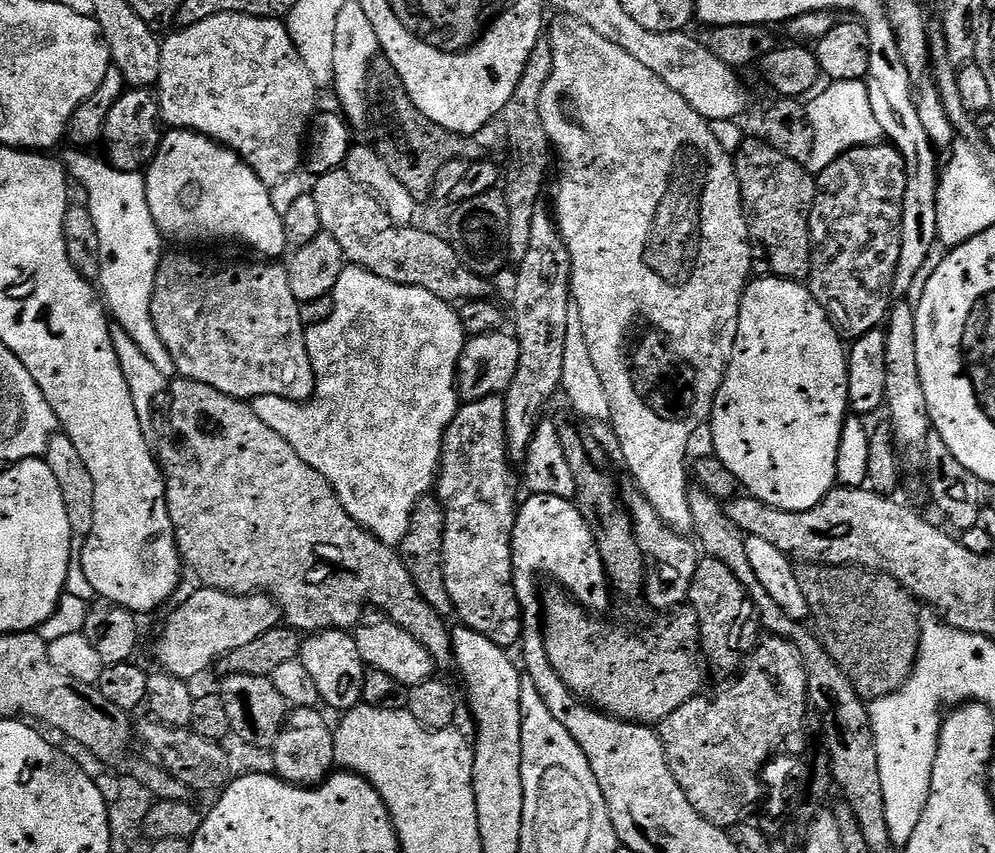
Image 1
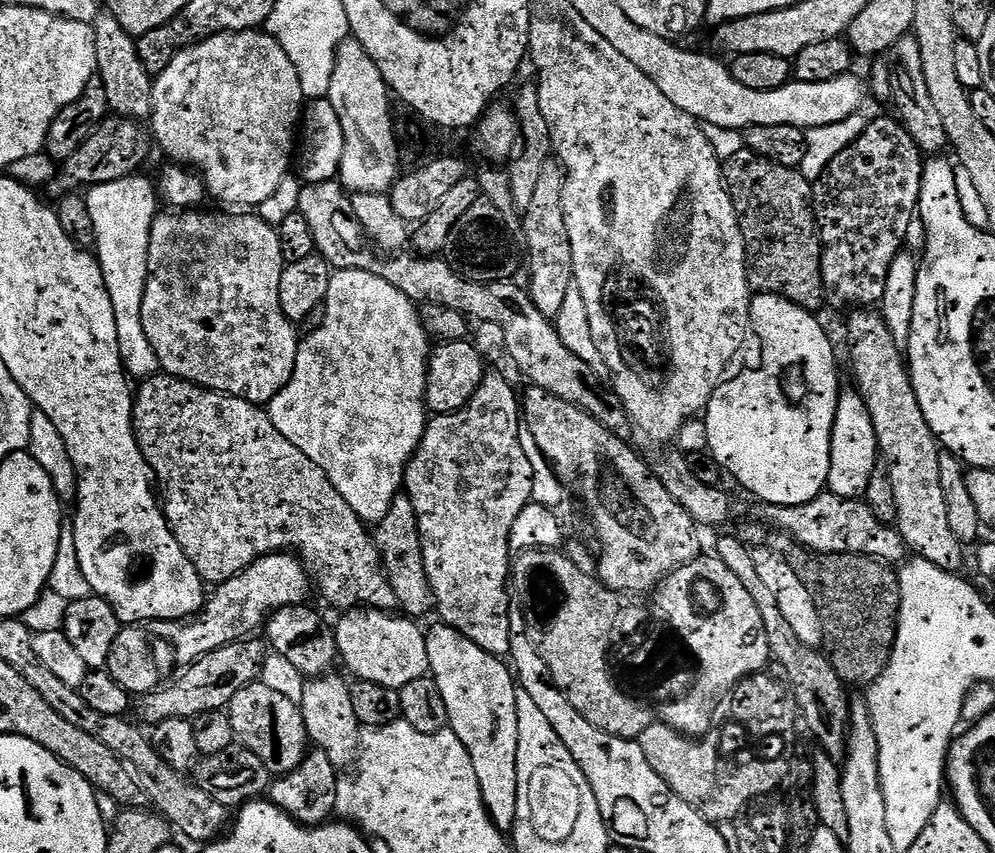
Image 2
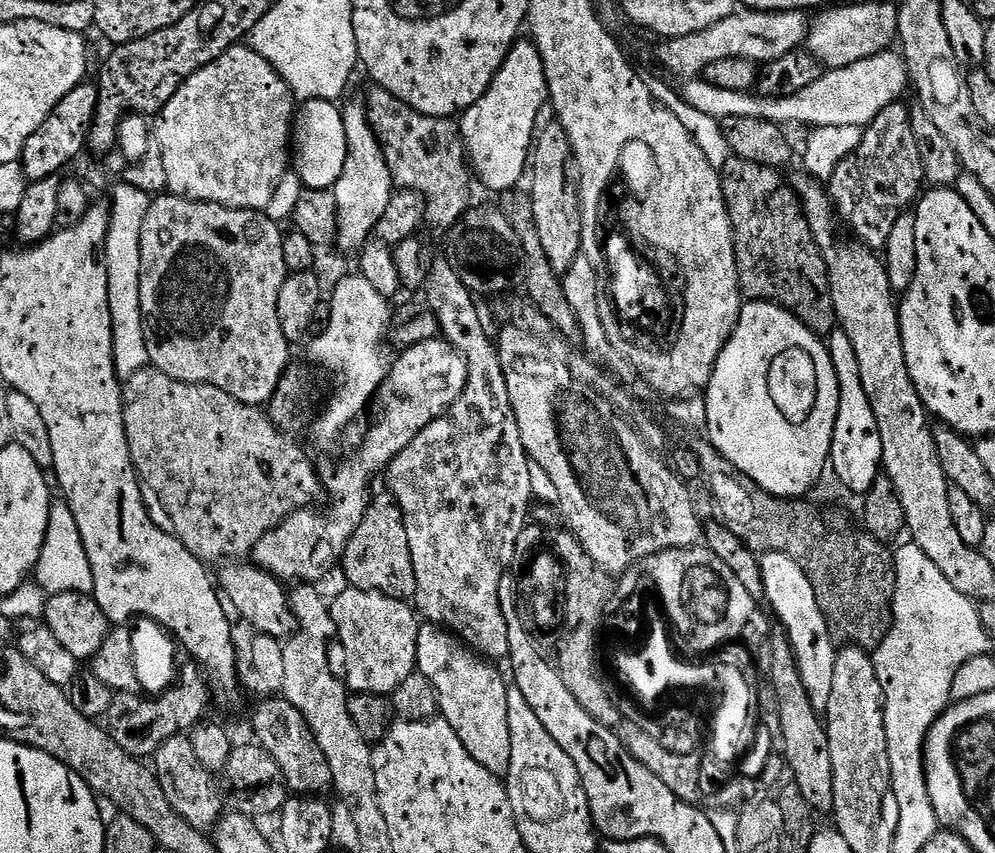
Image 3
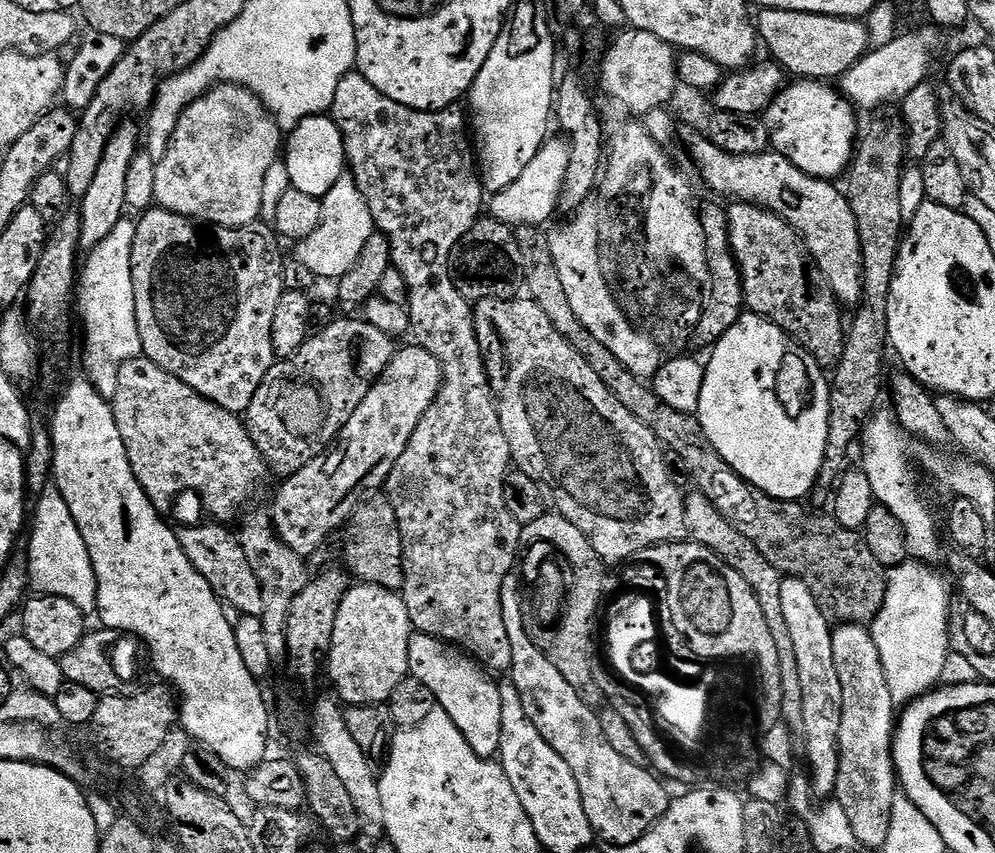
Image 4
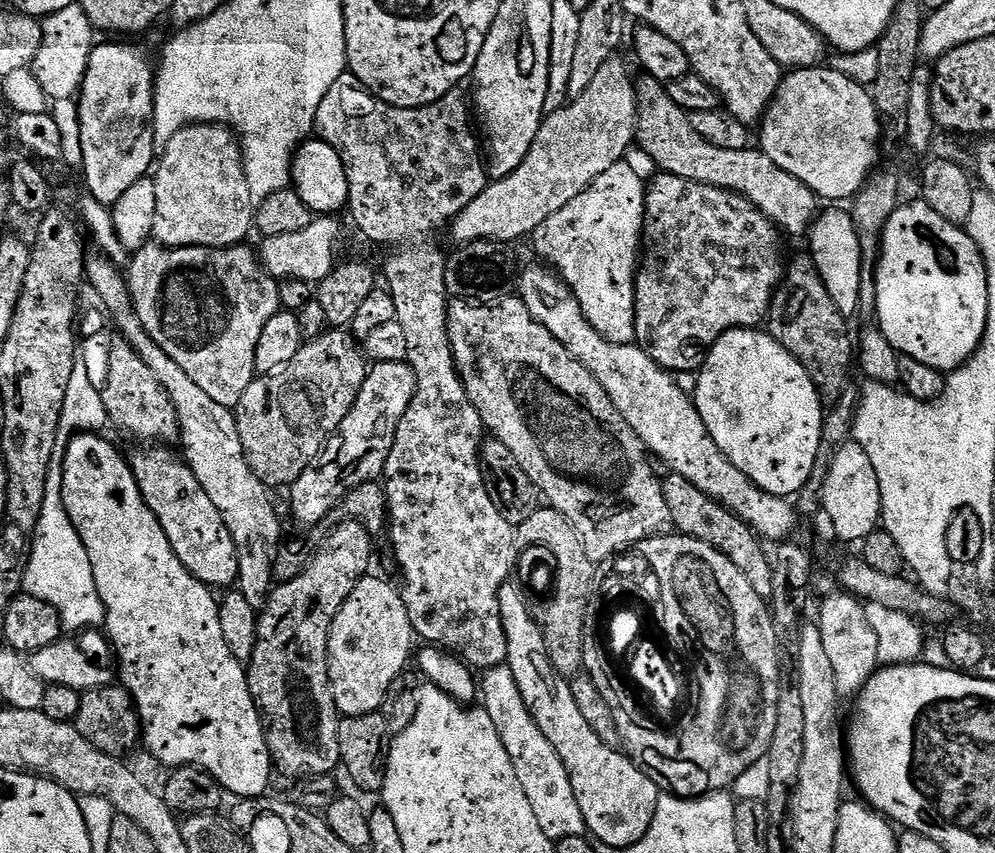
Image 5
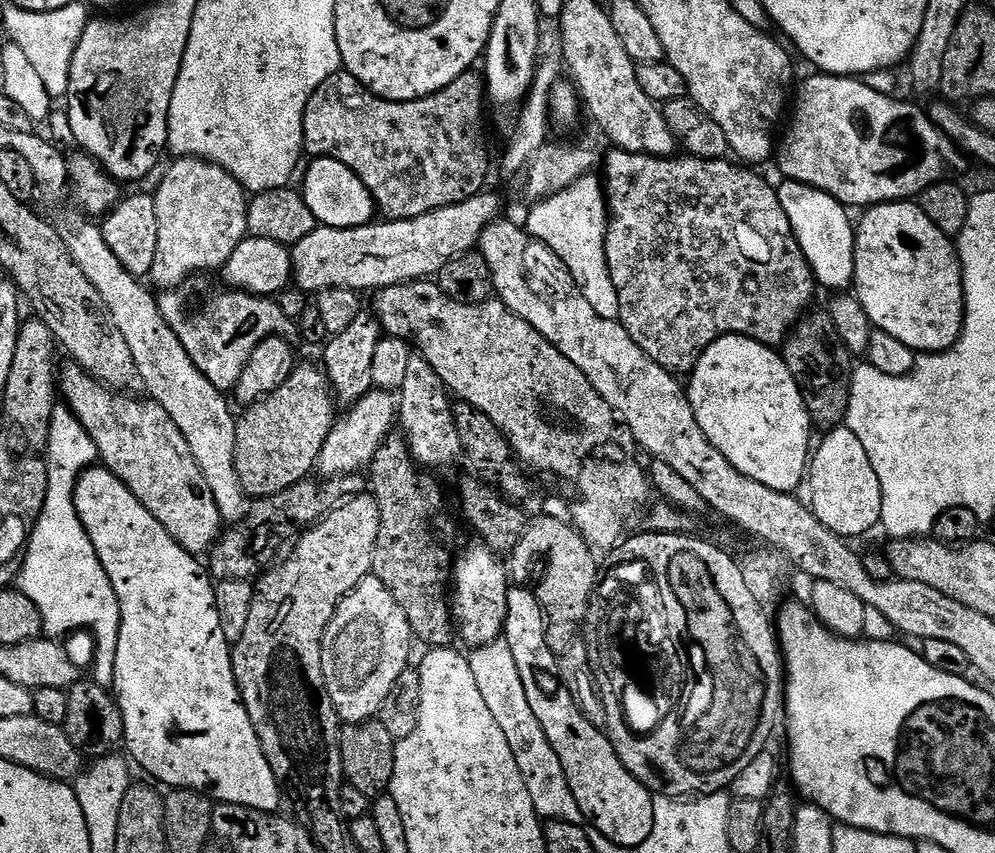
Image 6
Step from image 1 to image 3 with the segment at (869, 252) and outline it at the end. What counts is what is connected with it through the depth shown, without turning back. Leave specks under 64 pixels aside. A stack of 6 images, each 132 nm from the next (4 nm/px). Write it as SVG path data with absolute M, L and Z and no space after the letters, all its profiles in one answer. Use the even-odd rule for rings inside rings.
M897 102L886 106L864 128L858 150L847 156L826 182L839 223L843 227L845 224L865 248L882 250L890 242L894 222L917 203L916 176L918 180L923 170L920 148L914 142L909 105Z

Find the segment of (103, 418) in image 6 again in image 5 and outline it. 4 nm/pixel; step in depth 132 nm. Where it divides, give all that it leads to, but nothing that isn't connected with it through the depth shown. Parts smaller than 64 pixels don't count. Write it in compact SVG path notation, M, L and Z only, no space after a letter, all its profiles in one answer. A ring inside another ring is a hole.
M140 446L130 456L132 473L138 482L138 490L150 506L154 518L162 526L174 554L186 566L190 576L202 581L205 586L219 590L228 590L240 579L238 554L218 506L210 502L210 494L202 490L198 478L192 473L192 467L179 455L172 453L168 446Z

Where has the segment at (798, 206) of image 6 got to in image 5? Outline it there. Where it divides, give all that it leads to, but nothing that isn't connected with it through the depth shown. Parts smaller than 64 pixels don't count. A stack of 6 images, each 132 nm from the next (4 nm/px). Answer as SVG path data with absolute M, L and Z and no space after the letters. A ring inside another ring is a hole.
M832 206L829 212L821 211L813 220L806 241L812 249L810 255L822 282L826 282L826 290L830 298L834 298L834 306L845 318L855 317L860 311L860 275L862 274L862 250L856 227L852 221L851 211L840 206Z

